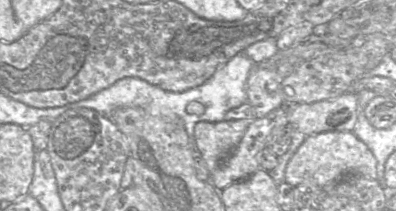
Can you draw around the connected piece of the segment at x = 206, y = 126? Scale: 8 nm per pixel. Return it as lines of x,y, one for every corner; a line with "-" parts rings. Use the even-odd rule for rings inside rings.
252,120
199,122
194,127
197,150
212,173
234,151

